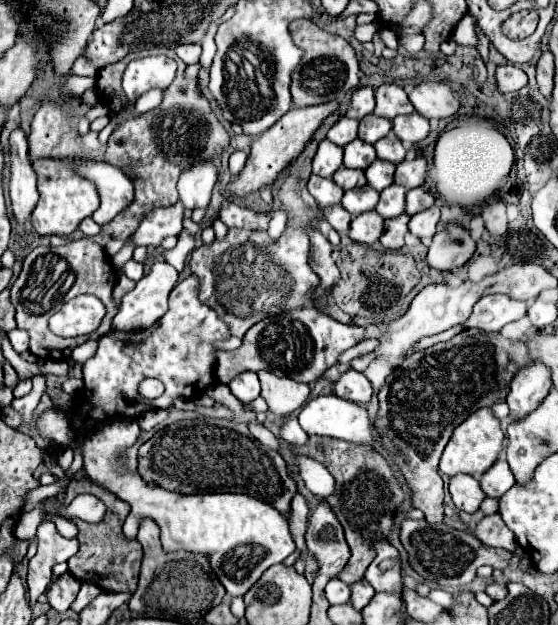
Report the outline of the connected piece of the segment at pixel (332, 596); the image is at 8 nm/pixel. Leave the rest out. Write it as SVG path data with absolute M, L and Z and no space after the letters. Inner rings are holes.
M330 579L328 585L324 587L324 593L326 593L326 599L330 601L330 605L340 605L340 603L350 601L350 587L340 579Z

